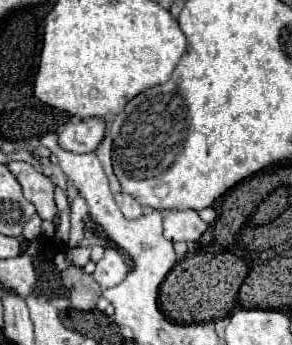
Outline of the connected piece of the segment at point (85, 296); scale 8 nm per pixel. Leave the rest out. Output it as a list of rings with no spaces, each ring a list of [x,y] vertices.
[[[70,265],[62,271],[62,283],[68,289],[72,307],[78,311],[90,311],[96,307],[96,301],[100,297],[100,285],[94,281],[92,275],[84,273],[80,267]]]

